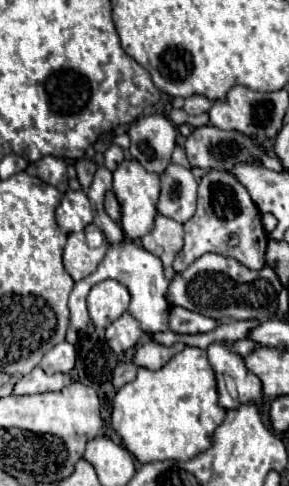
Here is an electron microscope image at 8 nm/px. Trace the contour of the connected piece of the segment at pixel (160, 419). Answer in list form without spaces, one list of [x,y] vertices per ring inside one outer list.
[[[185,348],[175,354],[163,368],[147,370],[139,368],[137,378],[123,388],[117,390],[113,398],[111,422],[115,432],[121,436],[125,448],[139,462],[155,462],[155,460],[189,460],[195,454],[207,450],[211,446],[211,436],[215,428],[223,422],[225,410],[217,404],[217,384],[215,374],[207,362],[207,352],[201,348]]]

